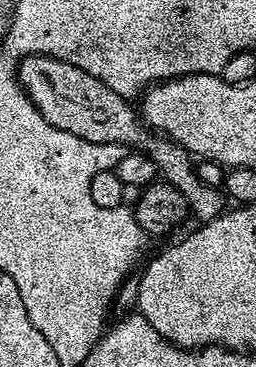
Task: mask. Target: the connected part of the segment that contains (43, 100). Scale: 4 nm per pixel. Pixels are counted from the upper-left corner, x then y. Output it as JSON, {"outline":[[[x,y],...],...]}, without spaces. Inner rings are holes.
{"outline":[[[23,57],[18,62],[18,84],[32,99],[32,103],[60,131],[76,135],[88,143],[108,143],[120,145],[130,151],[146,153],[152,163],[156,163],[158,177],[166,181],[184,199],[190,208],[190,217],[198,223],[216,219],[224,211],[224,193],[222,189],[213,189],[203,183],[192,164],[192,155],[183,145],[178,145],[165,135],[159,135],[142,120],[139,110],[134,109],[127,98],[121,97],[108,83],[72,67],[55,57]]]}

